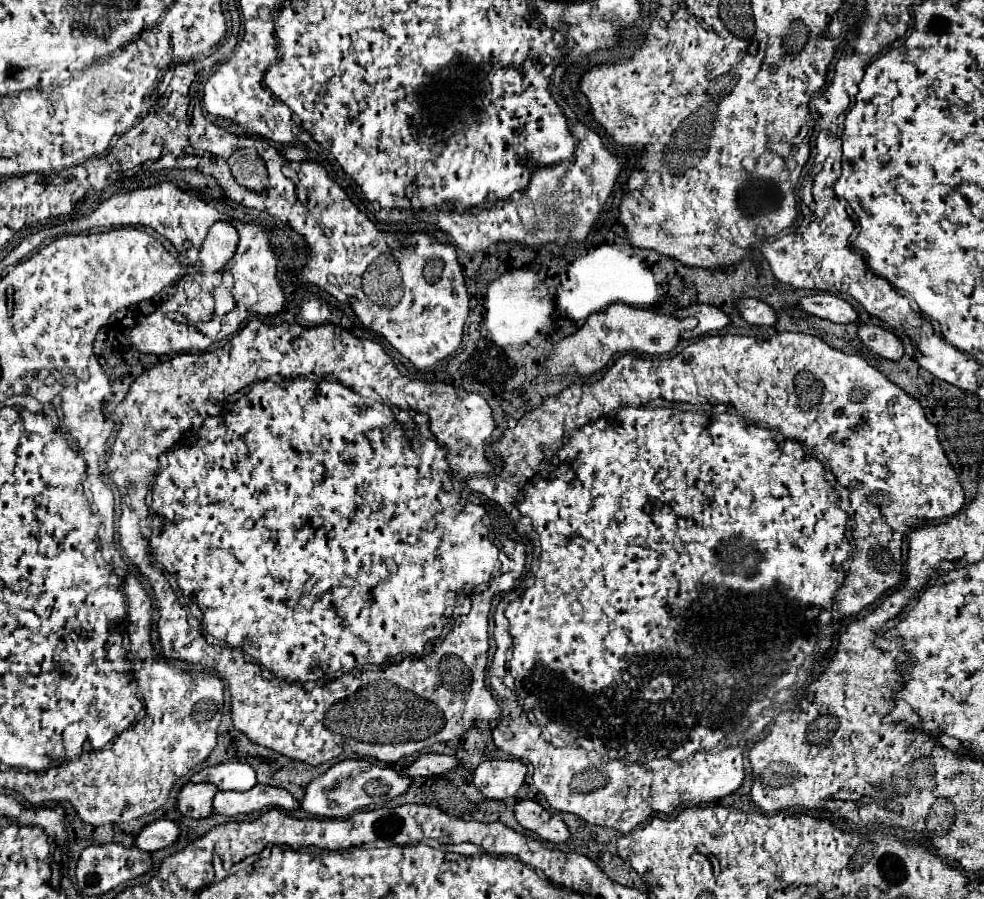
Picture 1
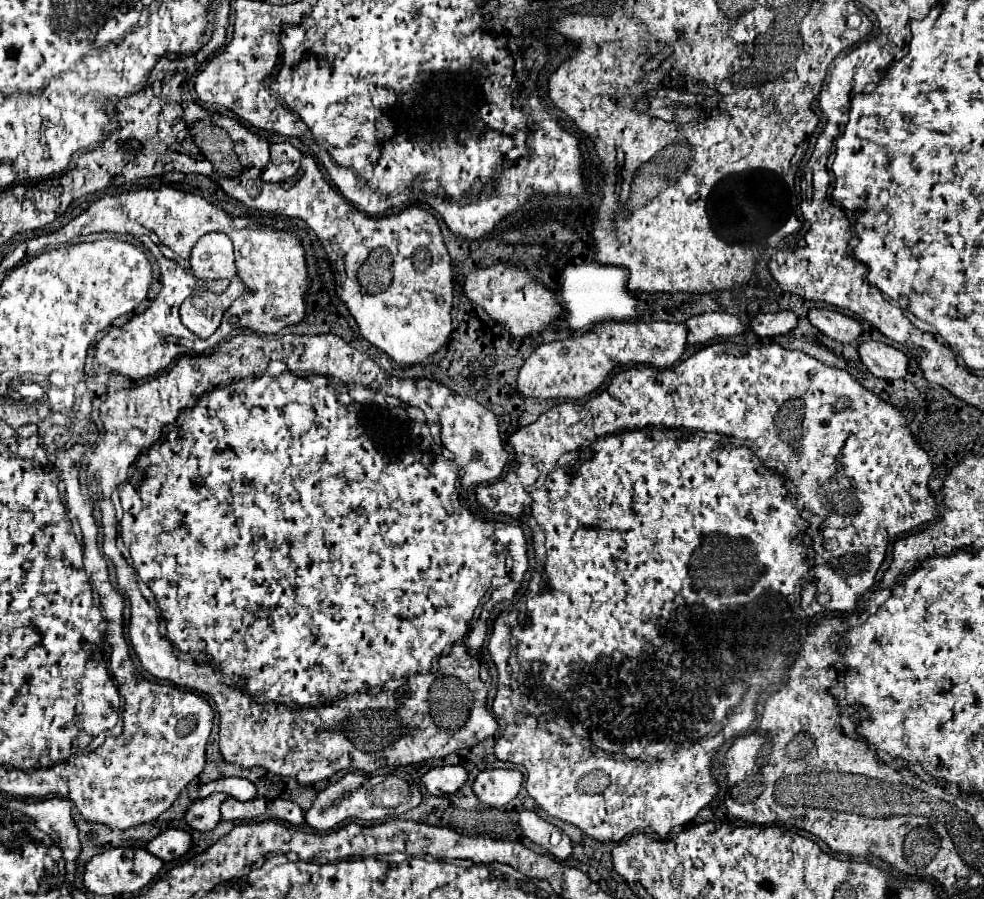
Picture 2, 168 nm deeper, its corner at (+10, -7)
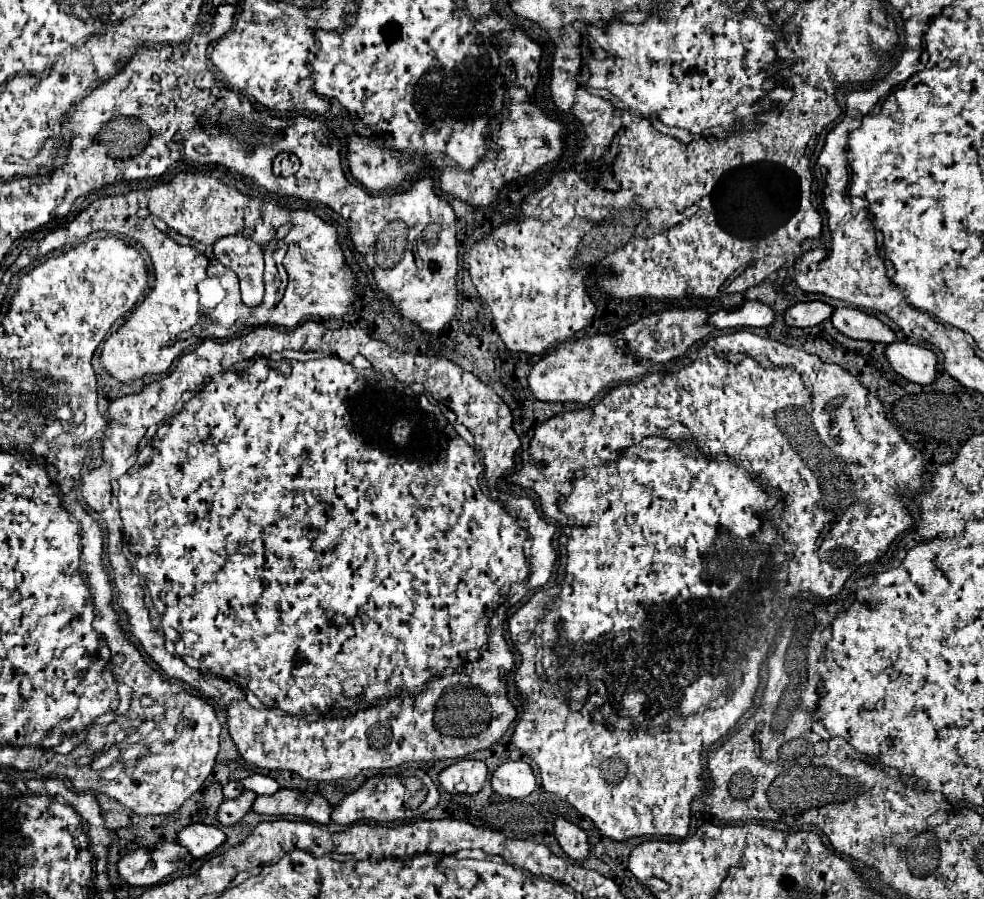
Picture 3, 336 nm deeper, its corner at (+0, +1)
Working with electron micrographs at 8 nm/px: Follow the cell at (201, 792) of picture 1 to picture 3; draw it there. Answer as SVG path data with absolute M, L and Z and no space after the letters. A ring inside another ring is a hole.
M243 791L237 799L223 801L223 805L219 807L219 813L217 813L219 823L221 825L235 825L235 823L239 823L245 817L245 813L251 811L251 805L253 805L255 797L257 795L251 793L251 791Z

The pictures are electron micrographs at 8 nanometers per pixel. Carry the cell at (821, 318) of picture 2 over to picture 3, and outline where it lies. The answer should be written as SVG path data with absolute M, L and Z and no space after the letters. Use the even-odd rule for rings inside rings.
M851 307L835 309L831 321L833 321L835 329L839 329L841 333L845 333L847 337L853 337L853 339L877 341L877 343L883 343L883 345L895 343L899 339L877 317L871 317L871 315L867 315L859 309L851 309Z

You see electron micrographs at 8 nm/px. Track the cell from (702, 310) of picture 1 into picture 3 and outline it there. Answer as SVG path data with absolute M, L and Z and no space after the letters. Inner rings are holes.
M745 301L737 309L723 309L709 317L709 323L713 323L719 329L727 327L765 327L771 325L775 319L775 313L769 305L761 301Z

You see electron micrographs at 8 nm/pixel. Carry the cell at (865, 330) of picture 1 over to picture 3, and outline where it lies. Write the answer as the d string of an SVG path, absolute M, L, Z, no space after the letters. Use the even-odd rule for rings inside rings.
M903 341L887 345L887 359L893 369L911 383L931 385L937 375L937 355L931 349Z

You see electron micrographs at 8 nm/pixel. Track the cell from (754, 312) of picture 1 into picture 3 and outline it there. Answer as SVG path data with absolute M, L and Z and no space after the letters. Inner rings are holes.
M823 301L797 303L787 309L785 323L791 327L815 327L833 315L833 307Z

